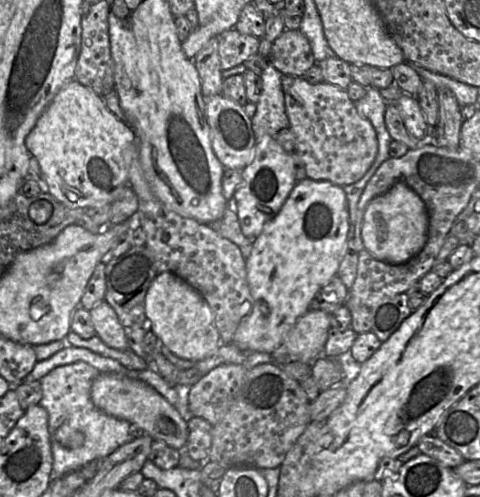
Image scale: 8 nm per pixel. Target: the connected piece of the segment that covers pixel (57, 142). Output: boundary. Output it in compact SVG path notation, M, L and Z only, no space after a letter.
M70 80L58 91L25 138L25 146L36 158L47 190L69 208L88 208L112 203L128 184L128 169L137 152L137 137L133 129L119 120L106 107L103 97Z

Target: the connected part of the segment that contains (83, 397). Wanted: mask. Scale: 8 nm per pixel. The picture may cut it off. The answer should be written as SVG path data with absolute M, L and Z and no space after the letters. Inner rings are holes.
M86 362L60 365L40 378L42 398L40 405L48 413L48 431L53 455L51 480L69 472L78 470L90 462L99 462L134 437L130 433L130 423L110 416L99 410L91 399L91 387L100 372ZM63 423L68 423L75 430L84 434L84 443L76 449L64 447L56 438L56 430Z

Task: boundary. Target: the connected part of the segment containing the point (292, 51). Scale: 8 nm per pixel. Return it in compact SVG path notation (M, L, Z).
M285 29L273 42L269 63L283 75L303 77L316 60L307 37L299 29Z

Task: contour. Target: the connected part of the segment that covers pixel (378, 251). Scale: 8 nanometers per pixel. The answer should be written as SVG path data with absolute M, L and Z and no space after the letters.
M397 182L387 192L370 201L363 217L361 236L366 250L374 258L398 265L408 262L423 249L428 237L428 226L428 212L423 200L405 183Z

